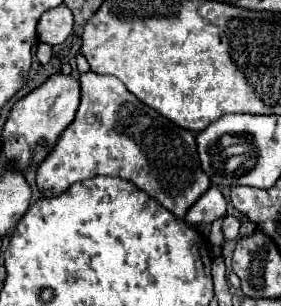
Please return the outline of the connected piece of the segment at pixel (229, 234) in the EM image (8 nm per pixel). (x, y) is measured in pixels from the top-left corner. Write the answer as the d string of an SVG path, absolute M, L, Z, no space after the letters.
M227 216L225 222L223 222L223 234L227 240L235 240L237 234L239 234L239 228L241 228L241 218L237 216Z

